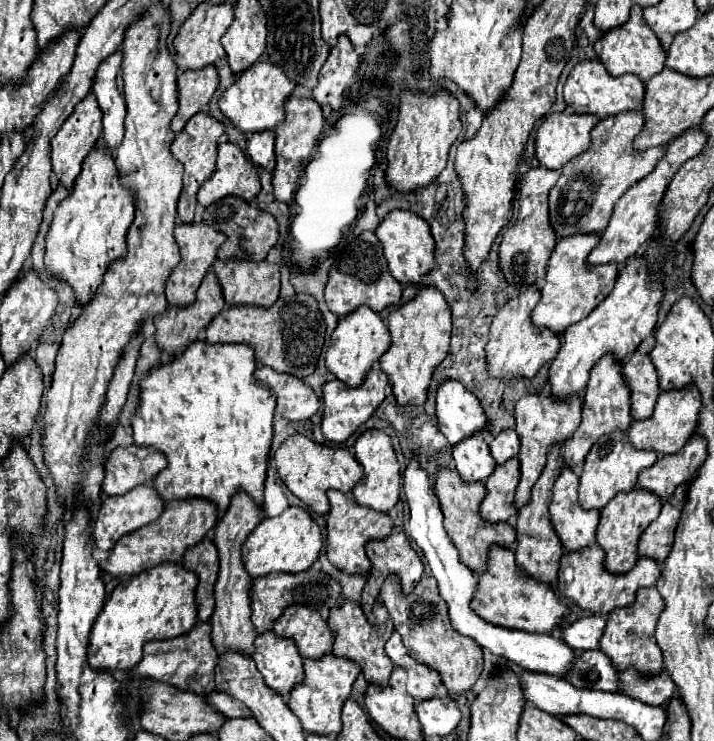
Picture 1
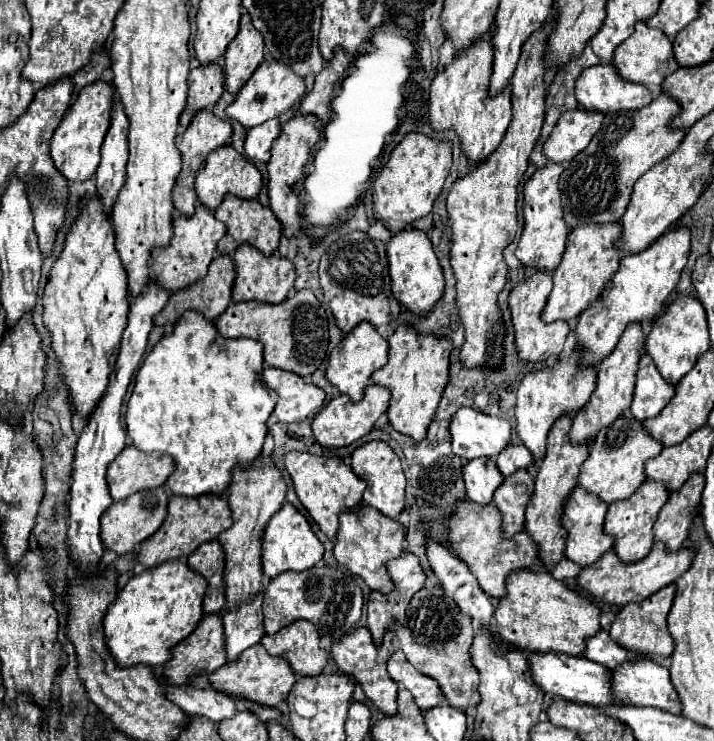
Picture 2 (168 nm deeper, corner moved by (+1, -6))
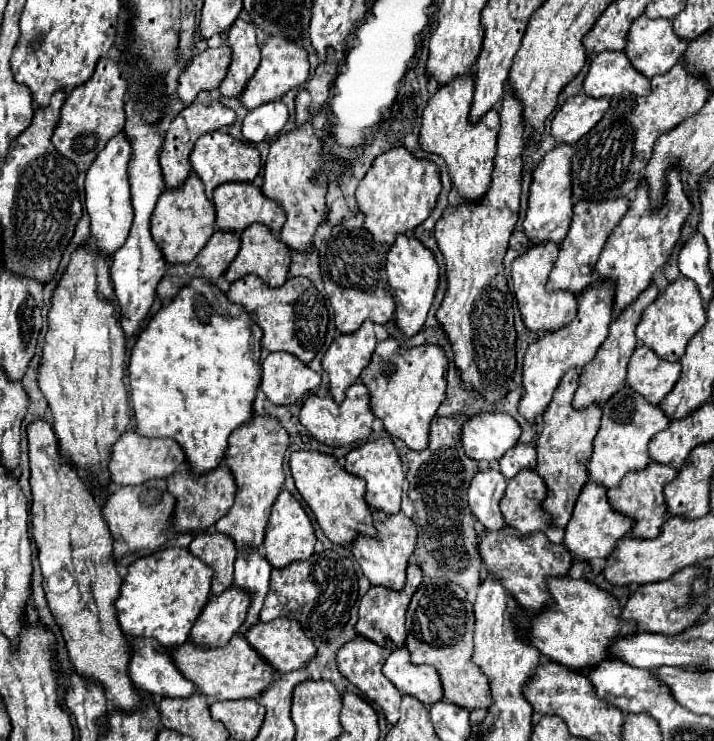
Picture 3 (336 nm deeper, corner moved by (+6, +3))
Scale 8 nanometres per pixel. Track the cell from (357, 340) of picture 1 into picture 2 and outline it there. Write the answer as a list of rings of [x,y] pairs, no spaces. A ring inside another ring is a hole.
[[[368,321],[358,323],[356,331],[350,331],[344,335],[344,339],[338,343],[338,347],[330,353],[328,369],[326,369],[326,379],[338,387],[342,393],[346,393],[352,401],[358,401],[364,395],[364,389],[370,381],[370,375],[380,369],[388,359],[388,343],[384,337],[378,335],[376,327]]]

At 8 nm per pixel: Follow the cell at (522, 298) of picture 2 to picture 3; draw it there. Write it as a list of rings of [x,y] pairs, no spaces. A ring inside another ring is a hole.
[[[547,242],[547,244],[537,244],[533,248],[529,248],[527,252],[523,252],[521,256],[517,256],[511,264],[511,278],[513,278],[513,288],[515,288],[515,298],[519,302],[519,310],[523,316],[525,326],[531,332],[551,332],[551,330],[559,330],[561,326],[567,326],[575,314],[577,314],[577,296],[571,294],[569,290],[547,290],[547,280],[549,280],[549,272],[555,264],[559,252],[559,244],[555,242]]]

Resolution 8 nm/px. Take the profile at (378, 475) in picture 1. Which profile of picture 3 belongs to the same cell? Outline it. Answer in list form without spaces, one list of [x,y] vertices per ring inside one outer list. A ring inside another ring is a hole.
[[[379,438],[377,442],[365,442],[363,446],[353,448],[345,456],[345,460],[347,460],[345,470],[367,482],[365,500],[373,510],[381,510],[381,512],[387,512],[387,514],[397,514],[401,510],[405,472],[403,472],[399,454],[397,454],[391,438]]]

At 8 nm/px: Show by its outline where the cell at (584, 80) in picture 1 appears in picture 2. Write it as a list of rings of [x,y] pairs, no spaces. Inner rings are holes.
[[[594,65],[588,67],[580,73],[580,77],[576,79],[576,101],[582,109],[586,111],[598,111],[598,113],[614,113],[614,111],[634,111],[634,109],[642,109],[652,101],[652,93],[648,87],[644,85],[636,85],[630,81],[622,81],[618,77],[618,71],[614,65]]]

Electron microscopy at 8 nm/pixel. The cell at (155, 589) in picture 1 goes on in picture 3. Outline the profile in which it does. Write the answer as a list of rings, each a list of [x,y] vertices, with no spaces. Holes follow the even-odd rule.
[[[161,548],[129,566],[115,602],[123,634],[131,638],[155,638],[165,648],[187,642],[189,632],[209,600],[213,570],[189,552],[189,548]]]

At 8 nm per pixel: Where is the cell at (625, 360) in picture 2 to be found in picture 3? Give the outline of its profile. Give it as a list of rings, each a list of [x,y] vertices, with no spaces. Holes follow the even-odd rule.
[[[651,282],[651,286],[647,290],[643,290],[643,294],[639,294],[639,298],[635,302],[631,302],[631,306],[627,306],[627,310],[623,310],[617,318],[613,318],[607,340],[601,344],[595,358],[583,368],[583,372],[579,376],[579,388],[577,388],[575,400],[573,400],[575,408],[587,408],[591,404],[603,404],[603,402],[607,402],[607,398],[611,398],[611,394],[615,394],[617,390],[621,390],[625,386],[627,364],[629,364],[629,358],[637,346],[635,326],[641,320],[641,312],[657,298],[657,294],[659,294],[659,290]]]

